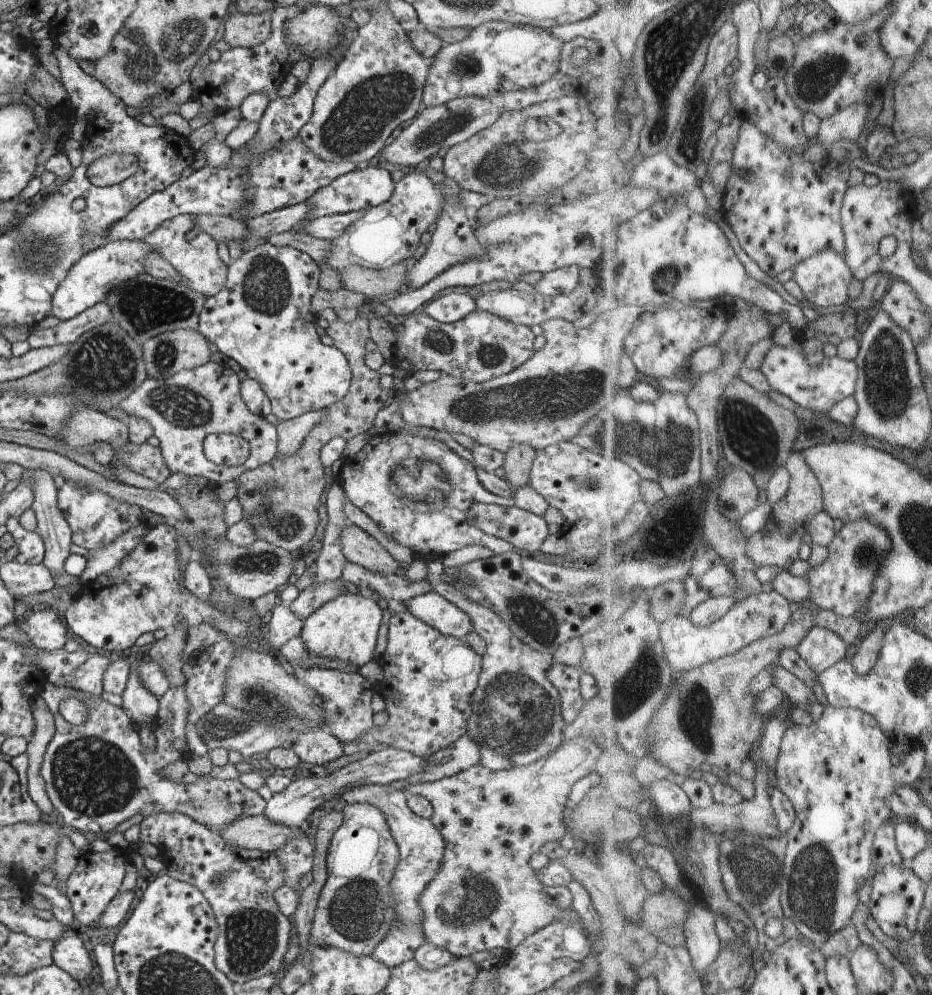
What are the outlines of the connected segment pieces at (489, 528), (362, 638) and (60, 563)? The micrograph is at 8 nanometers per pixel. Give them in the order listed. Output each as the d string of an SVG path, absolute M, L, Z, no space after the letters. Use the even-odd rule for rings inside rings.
M474 504L468 522L488 535L514 546L521 555L530 556L546 541L548 528L543 517L522 508L494 504Z
M344 592L334 600L326 602L304 620L300 637L310 655L322 658L338 658L346 664L363 667L373 660L378 633L382 621L379 602L360 593Z
M44 468L32 469L31 471L33 472L32 488L34 488L34 501L31 508L34 510L35 516L38 519L36 532L44 538L44 545L46 546L43 564L47 566L52 577L62 576L62 574L66 574L65 562L70 555L70 547L73 544L72 530L70 530L66 518L60 512L57 499L58 491L52 474L48 470L44 470Z

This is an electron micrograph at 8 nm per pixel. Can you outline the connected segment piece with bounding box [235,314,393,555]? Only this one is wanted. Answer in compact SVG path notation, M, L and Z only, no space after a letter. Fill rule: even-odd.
M363 314L354 322L332 320L326 335L334 341L337 349L349 363L352 382L345 398L324 409L322 420L304 438L298 452L292 456L275 457L268 464L246 470L238 475L236 498L242 506L244 520L252 525L257 540L264 540L291 554L299 554L316 533L320 518L318 507L321 494L326 491L324 469L320 462L320 450L335 437L350 439L364 434L374 427L377 413L386 407L393 393L380 385L381 375L365 365L366 343L369 339L369 315Z

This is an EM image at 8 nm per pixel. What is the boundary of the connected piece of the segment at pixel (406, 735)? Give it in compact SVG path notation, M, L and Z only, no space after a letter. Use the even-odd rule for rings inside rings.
M408 610L392 616L389 625L388 646L377 661L384 678L375 686L384 698L388 722L344 744L343 754L370 755L389 746L430 757L467 734L482 657L464 640L441 634Z

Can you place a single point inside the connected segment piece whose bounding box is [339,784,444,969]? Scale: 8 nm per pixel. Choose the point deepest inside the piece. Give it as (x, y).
(421, 847)

